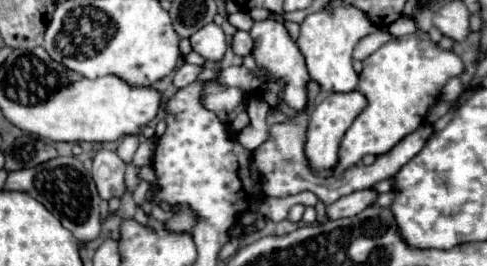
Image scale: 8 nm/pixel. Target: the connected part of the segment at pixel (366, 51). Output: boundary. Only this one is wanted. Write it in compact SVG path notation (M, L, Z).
M375 31L375 33L363 37L363 39L357 43L353 57L355 57L357 61L363 61L363 59L369 57L371 53L375 53L385 41L391 41L391 39L395 39L395 37L391 37L389 33L383 33L383 31Z

